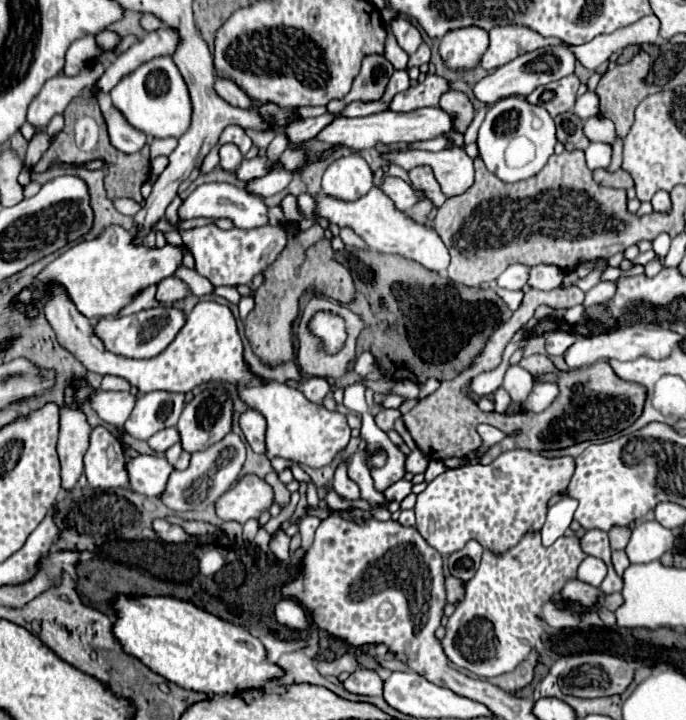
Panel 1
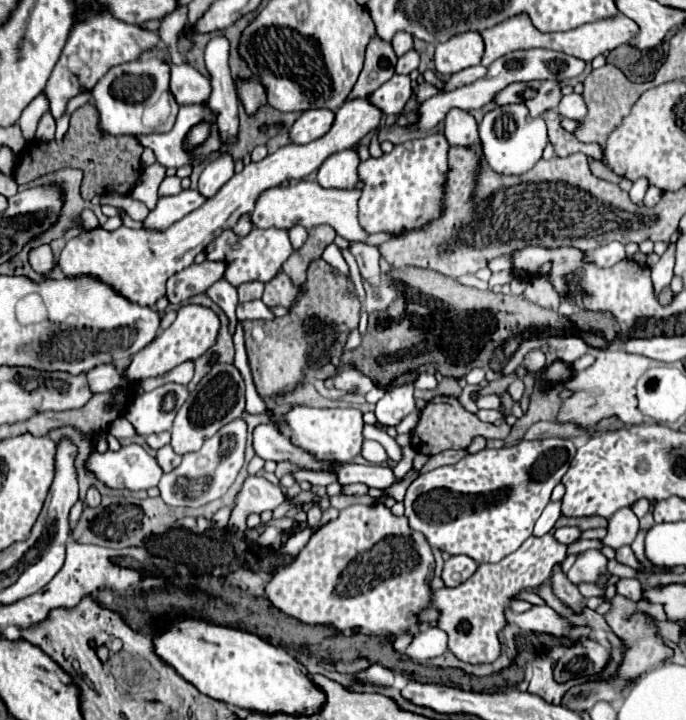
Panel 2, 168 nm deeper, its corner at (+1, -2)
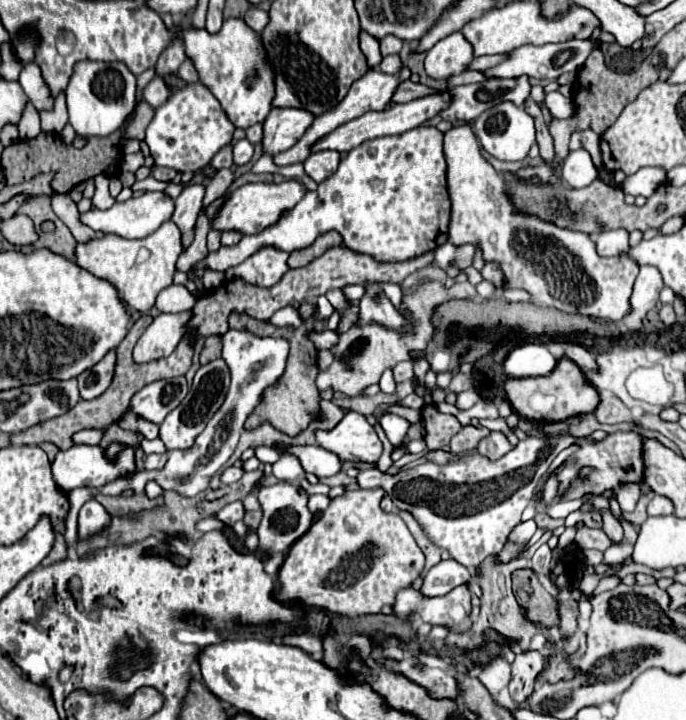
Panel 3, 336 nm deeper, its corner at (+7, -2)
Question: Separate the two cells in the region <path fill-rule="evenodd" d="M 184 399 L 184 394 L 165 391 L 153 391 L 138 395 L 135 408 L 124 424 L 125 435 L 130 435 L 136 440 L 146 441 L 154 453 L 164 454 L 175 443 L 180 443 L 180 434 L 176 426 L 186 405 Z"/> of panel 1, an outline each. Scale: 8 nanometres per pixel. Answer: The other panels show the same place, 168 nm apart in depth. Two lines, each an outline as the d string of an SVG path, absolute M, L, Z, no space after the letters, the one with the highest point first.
M153 391L138 395L135 408L124 424L125 435L146 441L164 428L176 427L186 405L184 394Z
M176 427L164 428L146 440L148 447L151 447L154 453L159 454L164 454L175 443L180 443L180 434Z

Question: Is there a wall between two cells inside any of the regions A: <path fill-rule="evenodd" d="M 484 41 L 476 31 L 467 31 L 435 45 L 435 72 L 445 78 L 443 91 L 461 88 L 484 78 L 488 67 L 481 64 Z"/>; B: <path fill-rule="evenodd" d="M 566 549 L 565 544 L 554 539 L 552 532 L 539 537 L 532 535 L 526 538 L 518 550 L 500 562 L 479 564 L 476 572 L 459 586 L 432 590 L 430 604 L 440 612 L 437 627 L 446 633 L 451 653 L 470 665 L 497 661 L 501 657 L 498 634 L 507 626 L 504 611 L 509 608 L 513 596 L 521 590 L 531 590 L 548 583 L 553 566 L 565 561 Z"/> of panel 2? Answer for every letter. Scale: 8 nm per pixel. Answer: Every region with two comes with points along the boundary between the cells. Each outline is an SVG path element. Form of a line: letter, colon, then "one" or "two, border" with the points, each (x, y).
A: two, border (480, 64), (470, 65), (445, 78)
B: one

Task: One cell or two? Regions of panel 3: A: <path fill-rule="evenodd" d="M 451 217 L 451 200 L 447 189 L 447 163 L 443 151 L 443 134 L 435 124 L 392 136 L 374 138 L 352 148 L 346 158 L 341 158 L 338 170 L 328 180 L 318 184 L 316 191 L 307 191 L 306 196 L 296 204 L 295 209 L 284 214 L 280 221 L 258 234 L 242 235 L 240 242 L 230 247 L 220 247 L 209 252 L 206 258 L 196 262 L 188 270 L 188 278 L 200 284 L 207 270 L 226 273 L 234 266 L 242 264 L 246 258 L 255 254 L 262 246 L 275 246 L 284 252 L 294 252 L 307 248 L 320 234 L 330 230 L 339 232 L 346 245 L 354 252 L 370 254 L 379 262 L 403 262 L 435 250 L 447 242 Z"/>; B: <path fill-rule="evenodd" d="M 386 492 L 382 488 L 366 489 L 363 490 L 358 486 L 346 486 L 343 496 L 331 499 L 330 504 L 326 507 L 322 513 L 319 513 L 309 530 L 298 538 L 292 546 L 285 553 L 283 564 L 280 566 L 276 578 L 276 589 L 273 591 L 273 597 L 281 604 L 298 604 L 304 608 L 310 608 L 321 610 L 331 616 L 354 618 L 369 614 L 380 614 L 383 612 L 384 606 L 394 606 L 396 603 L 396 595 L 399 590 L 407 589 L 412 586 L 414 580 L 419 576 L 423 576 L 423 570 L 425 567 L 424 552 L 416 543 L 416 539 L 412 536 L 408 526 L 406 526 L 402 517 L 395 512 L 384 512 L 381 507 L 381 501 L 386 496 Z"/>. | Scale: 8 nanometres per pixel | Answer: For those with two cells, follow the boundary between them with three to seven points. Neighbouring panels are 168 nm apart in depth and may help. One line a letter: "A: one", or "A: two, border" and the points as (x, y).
A: one
B: one

